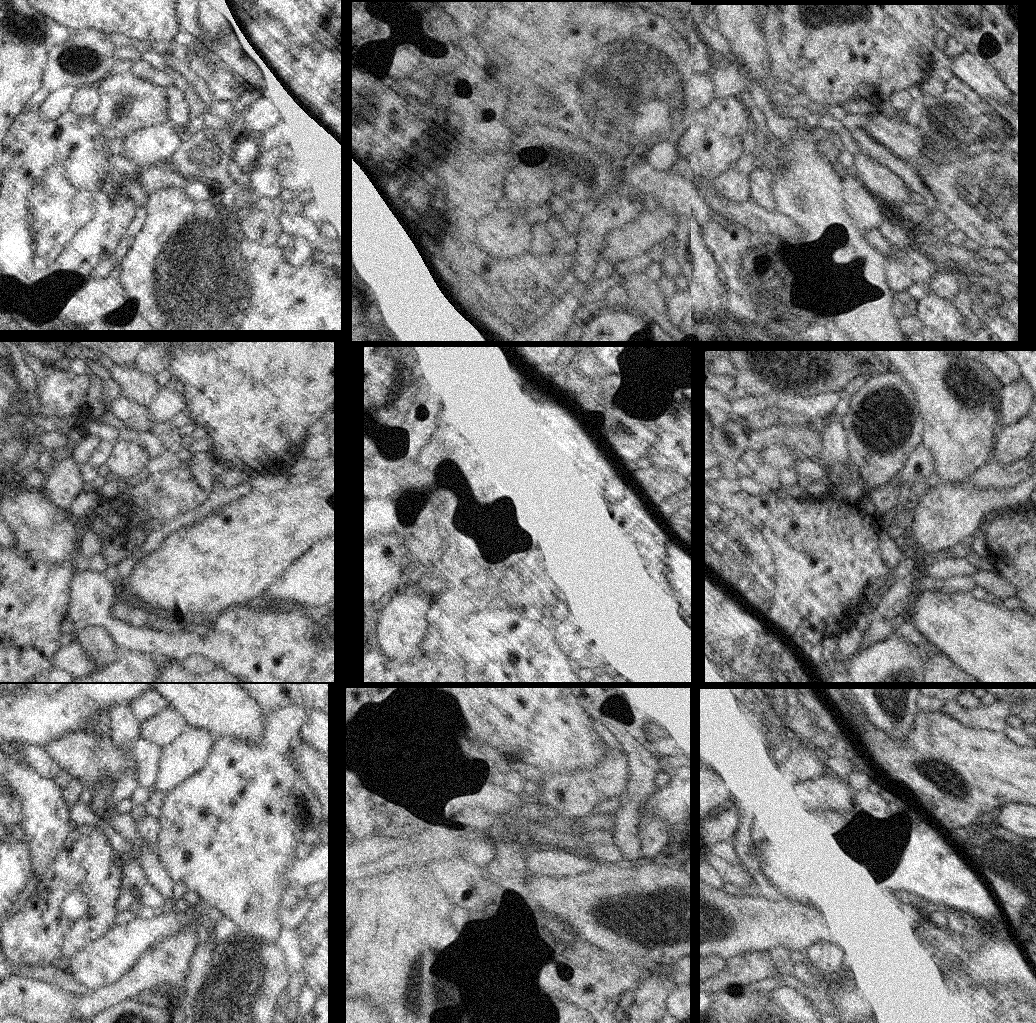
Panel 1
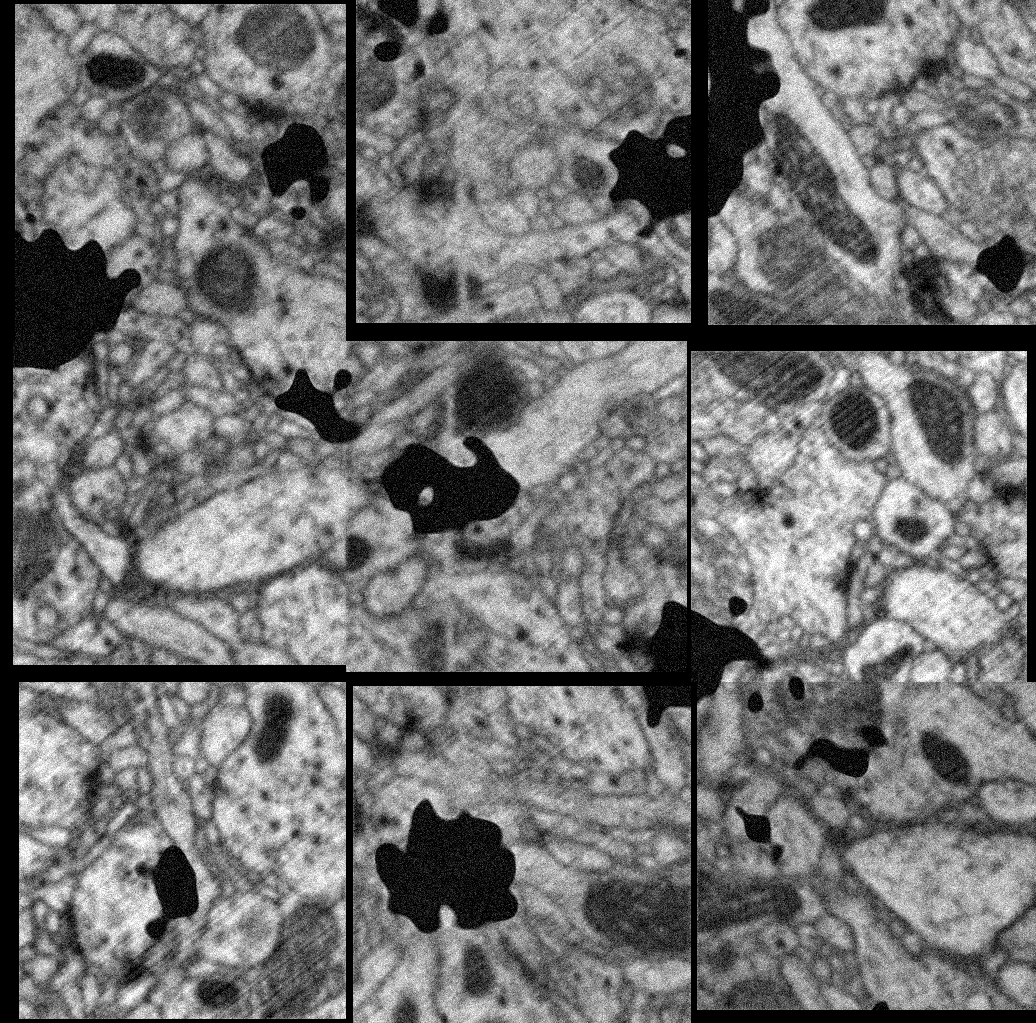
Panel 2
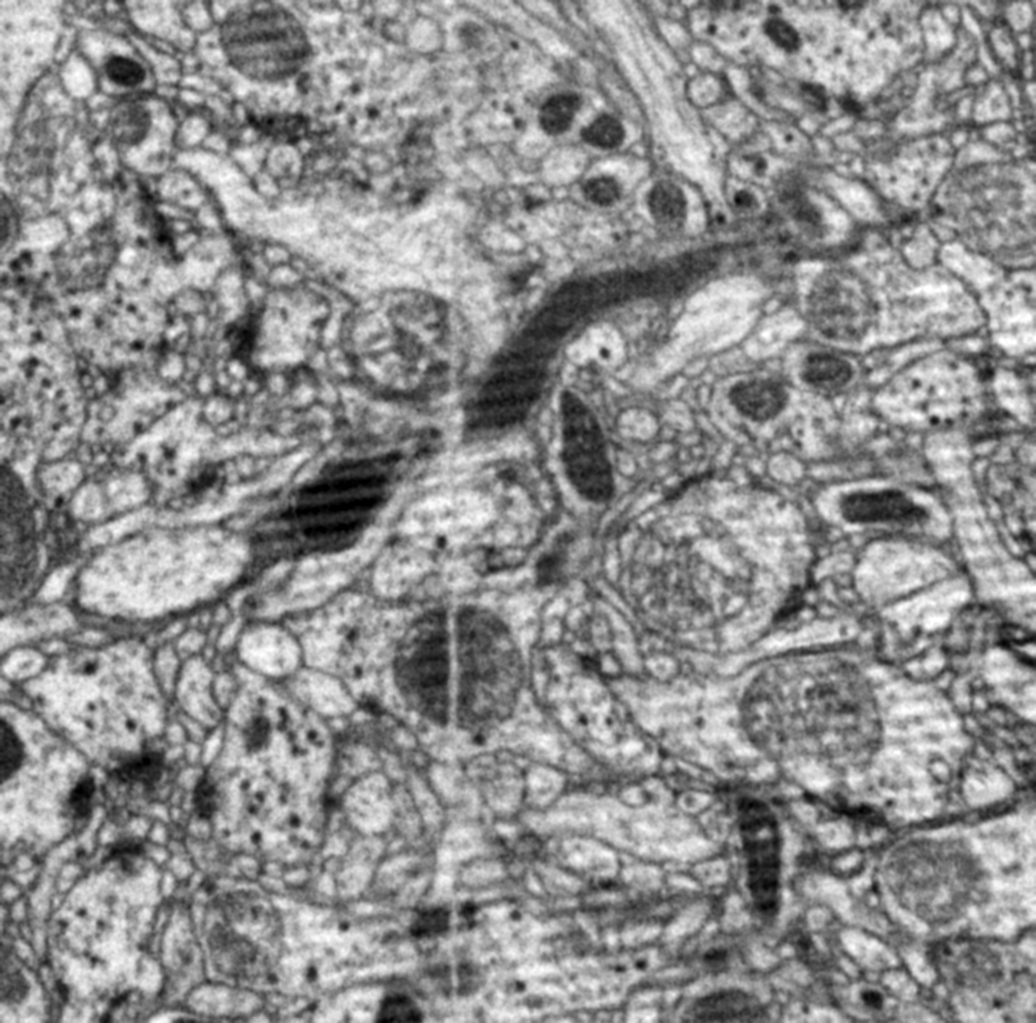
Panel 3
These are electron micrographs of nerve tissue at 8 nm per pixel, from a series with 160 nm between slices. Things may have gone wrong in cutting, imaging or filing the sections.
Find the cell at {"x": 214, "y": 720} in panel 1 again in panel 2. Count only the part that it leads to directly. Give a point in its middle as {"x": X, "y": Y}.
{"x": 162, "y": 629}

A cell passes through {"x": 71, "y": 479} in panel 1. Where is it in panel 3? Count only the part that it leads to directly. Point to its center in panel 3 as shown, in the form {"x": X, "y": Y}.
{"x": 59, "y": 479}

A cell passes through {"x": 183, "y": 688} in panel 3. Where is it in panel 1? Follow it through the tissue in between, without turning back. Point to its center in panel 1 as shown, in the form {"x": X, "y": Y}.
{"x": 180, "y": 760}

